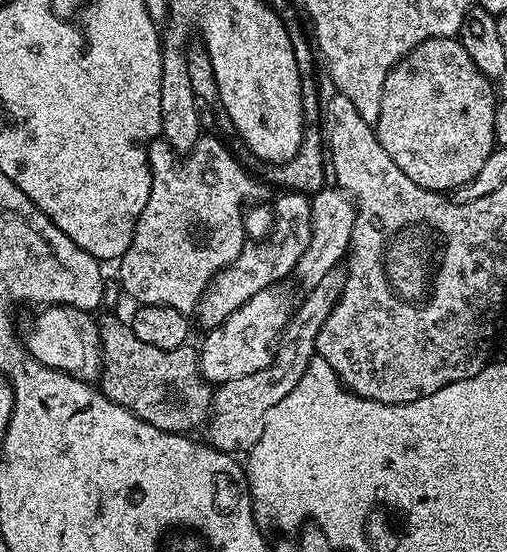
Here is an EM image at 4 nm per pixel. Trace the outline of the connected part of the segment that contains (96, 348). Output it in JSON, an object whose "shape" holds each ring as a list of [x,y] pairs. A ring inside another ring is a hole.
{"shape":[[[50,304],[42,307],[41,312],[23,332],[26,350],[38,362],[48,368],[65,372],[76,380],[95,382],[100,379],[103,367],[101,354],[101,330],[98,321],[81,308],[72,308],[69,304]]]}

